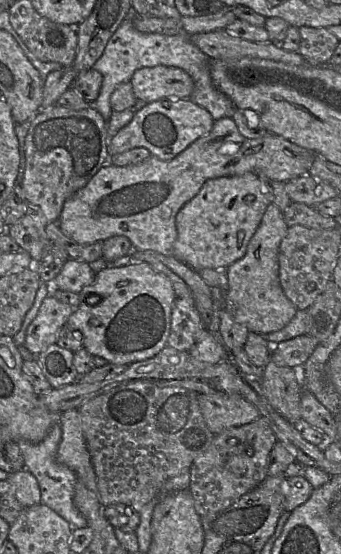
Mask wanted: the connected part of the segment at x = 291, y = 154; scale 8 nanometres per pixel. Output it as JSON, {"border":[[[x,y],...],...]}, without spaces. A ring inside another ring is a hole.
{"border":[[[222,118],[214,121],[207,135],[194,141],[170,161],[162,161],[150,156],[135,165],[103,166],[83,188],[64,202],[57,223],[66,237],[78,244],[93,244],[114,236],[124,236],[132,244],[133,250],[151,250],[165,256],[173,256],[173,245],[177,237],[175,216],[181,207],[200,191],[207,180],[239,176],[250,172],[285,183],[308,174],[315,156],[315,153],[268,132],[259,138],[246,139],[238,132],[232,118]],[[168,209],[171,211],[170,216],[163,218],[162,212]]]}

